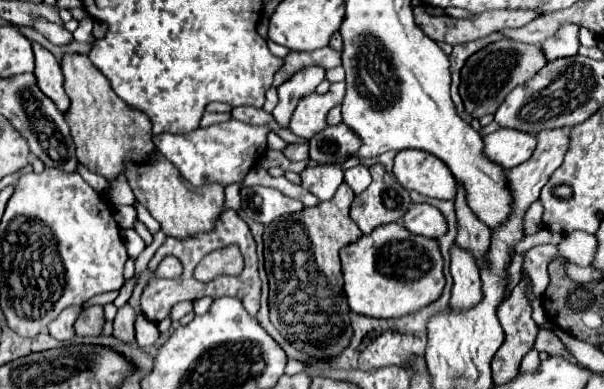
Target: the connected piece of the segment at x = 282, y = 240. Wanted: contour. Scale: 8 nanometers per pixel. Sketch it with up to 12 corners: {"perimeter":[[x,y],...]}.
{"perimeter":[[353,190],[263,232],[271,322],[329,360],[353,334]]}

